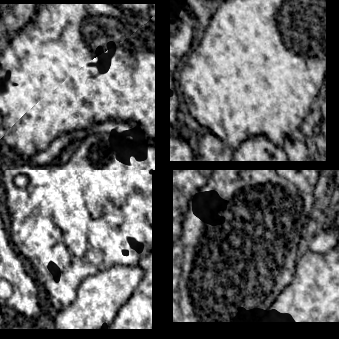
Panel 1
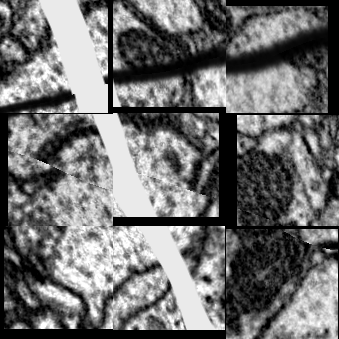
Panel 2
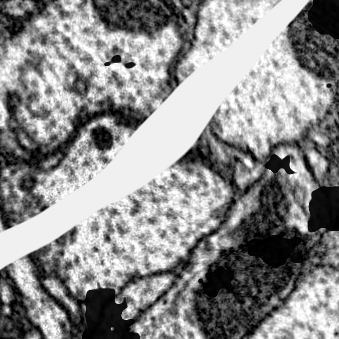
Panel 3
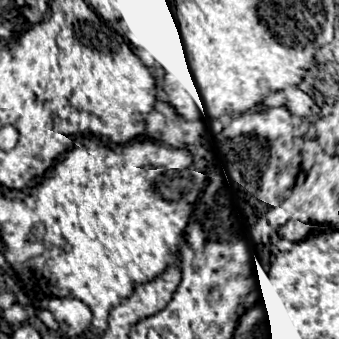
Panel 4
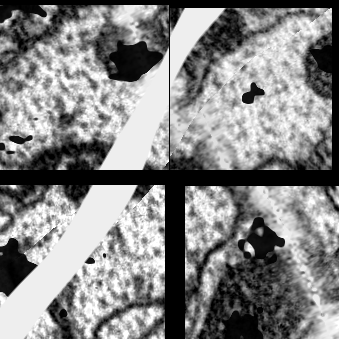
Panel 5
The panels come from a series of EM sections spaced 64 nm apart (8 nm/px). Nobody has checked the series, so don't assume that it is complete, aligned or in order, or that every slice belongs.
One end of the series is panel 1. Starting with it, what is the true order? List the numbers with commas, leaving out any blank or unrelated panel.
1, 5, 3, 2, 4

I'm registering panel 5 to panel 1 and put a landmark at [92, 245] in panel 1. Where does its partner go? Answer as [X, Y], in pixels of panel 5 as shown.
[112, 287]

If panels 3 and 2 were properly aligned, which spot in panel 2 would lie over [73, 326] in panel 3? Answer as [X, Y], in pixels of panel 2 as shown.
[70, 322]

